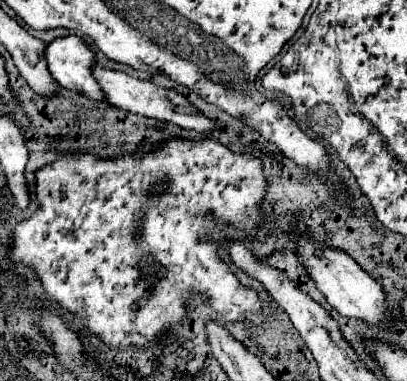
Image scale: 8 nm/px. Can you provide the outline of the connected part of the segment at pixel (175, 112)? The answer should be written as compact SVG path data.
M97 65L91 67L91 73L97 79L99 87L103 89L105 99L119 109L125 109L125 111L131 111L131 113L137 113L137 115L145 115L145 117L153 117L153 119L159 119L159 121L169 121L169 123L175 123L183 129L193 129L197 133L213 129L213 121L207 119L203 113L199 113L183 95L179 95L173 89L163 89L163 87L153 85L151 81L141 81L137 77L129 77L127 73L103 69L103 67L97 67Z

